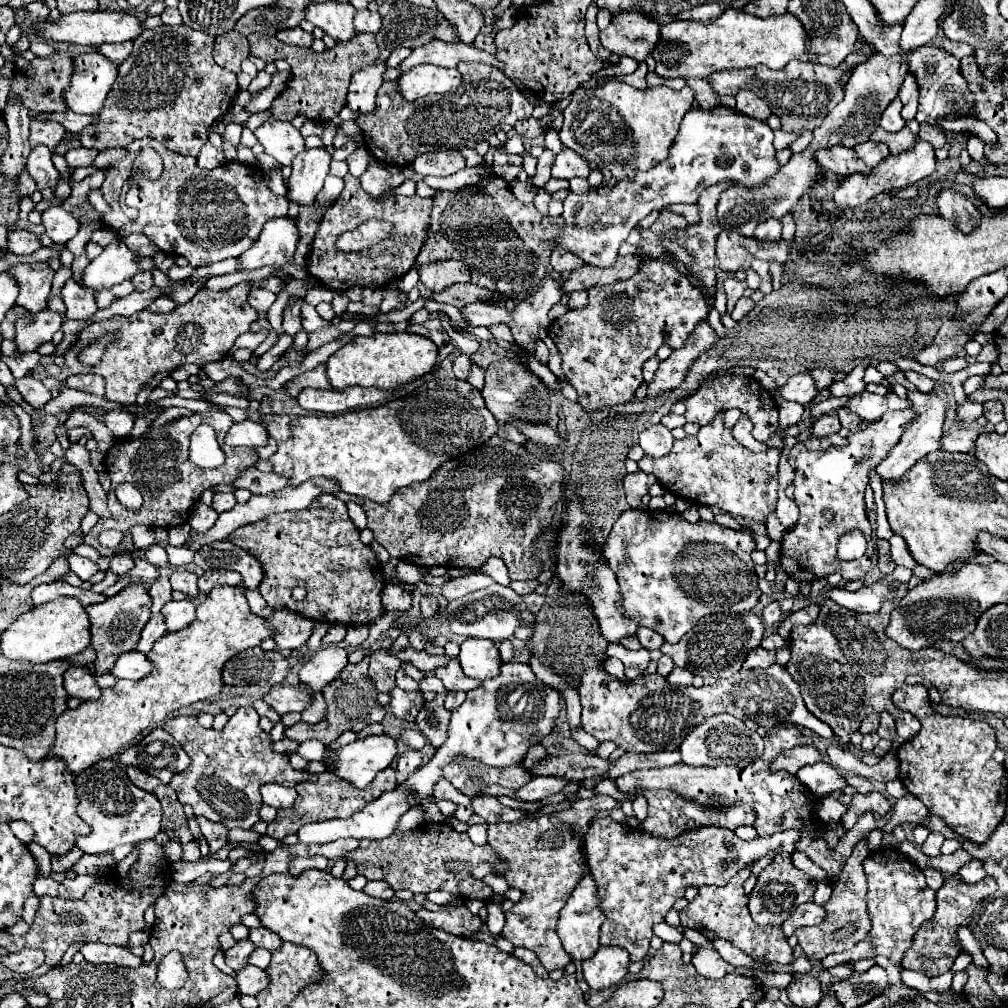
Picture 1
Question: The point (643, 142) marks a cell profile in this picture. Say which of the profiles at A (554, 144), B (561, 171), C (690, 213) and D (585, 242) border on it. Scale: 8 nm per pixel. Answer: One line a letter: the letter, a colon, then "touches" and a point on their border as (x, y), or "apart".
A: touches (560, 139)
B: touches (577, 153)
C: apart
D: touches (661, 160)

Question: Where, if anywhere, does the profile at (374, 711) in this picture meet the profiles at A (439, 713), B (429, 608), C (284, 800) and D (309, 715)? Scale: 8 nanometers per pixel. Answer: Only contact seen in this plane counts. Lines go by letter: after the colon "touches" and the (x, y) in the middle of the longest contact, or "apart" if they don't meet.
A: apart
B: apart
C: apart
D: touches (324, 712)

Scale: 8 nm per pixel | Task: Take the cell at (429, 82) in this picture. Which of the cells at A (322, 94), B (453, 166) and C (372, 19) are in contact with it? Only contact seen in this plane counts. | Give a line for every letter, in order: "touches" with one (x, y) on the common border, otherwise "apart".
A: apart
B: apart
C: apart

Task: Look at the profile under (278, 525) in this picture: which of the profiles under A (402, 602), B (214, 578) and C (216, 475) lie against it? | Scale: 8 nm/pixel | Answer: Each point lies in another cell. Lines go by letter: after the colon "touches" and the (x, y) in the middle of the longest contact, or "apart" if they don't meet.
A: touches (380, 597)
B: apart
C: apart

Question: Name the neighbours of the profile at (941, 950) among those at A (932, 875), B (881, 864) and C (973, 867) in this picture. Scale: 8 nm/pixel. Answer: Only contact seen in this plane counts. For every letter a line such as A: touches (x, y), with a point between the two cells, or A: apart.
A: touches (942, 883)
B: touches (920, 927)
C: touches (969, 882)

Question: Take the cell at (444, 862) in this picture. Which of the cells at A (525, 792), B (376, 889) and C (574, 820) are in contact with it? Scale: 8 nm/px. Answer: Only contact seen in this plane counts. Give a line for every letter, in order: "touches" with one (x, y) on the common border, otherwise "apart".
A: apart
B: touches (385, 881)
C: touches (500, 856)

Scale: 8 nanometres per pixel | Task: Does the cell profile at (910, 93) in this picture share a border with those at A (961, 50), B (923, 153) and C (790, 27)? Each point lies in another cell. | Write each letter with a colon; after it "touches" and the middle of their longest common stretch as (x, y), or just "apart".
A: apart
B: apart
C: apart

